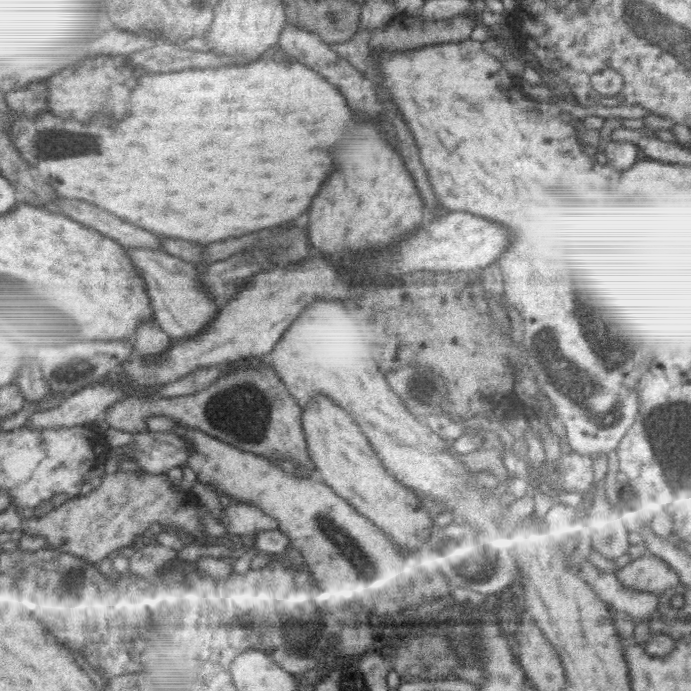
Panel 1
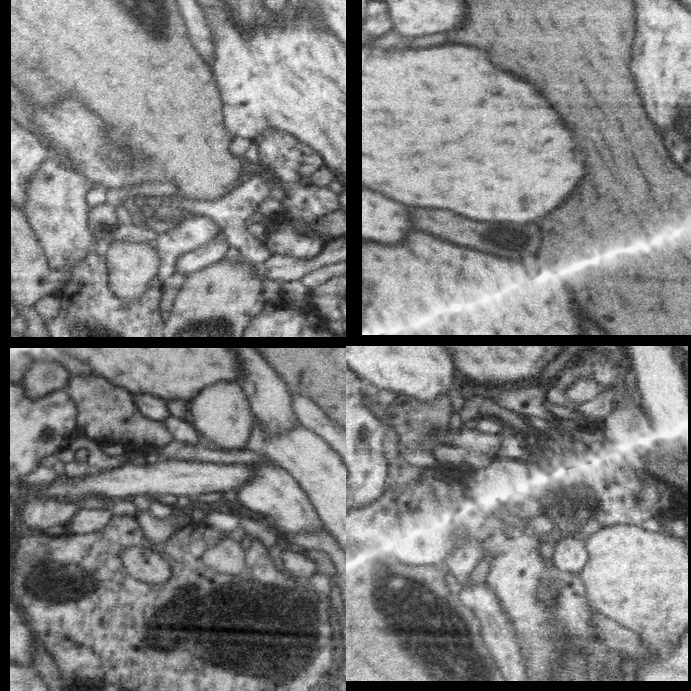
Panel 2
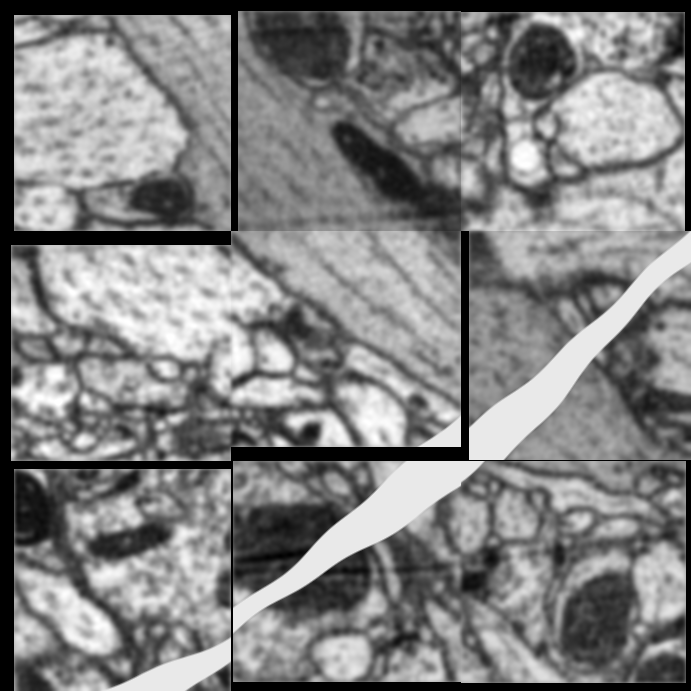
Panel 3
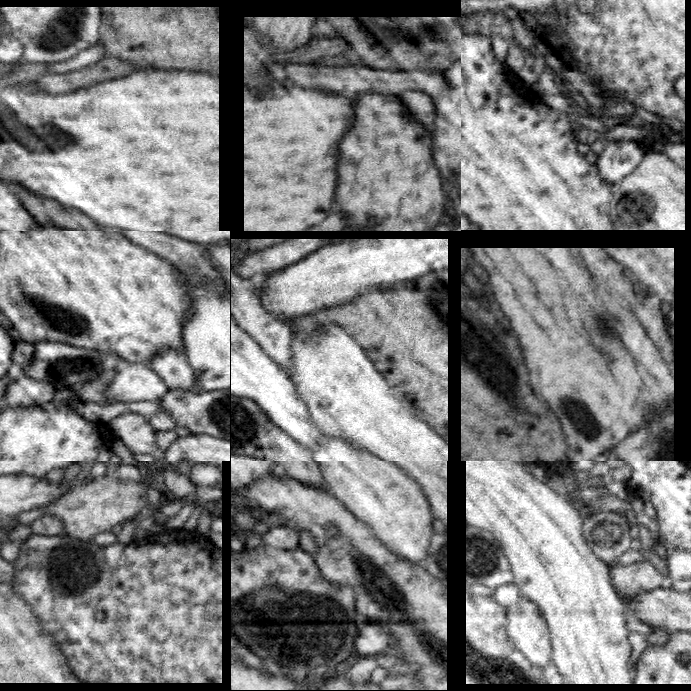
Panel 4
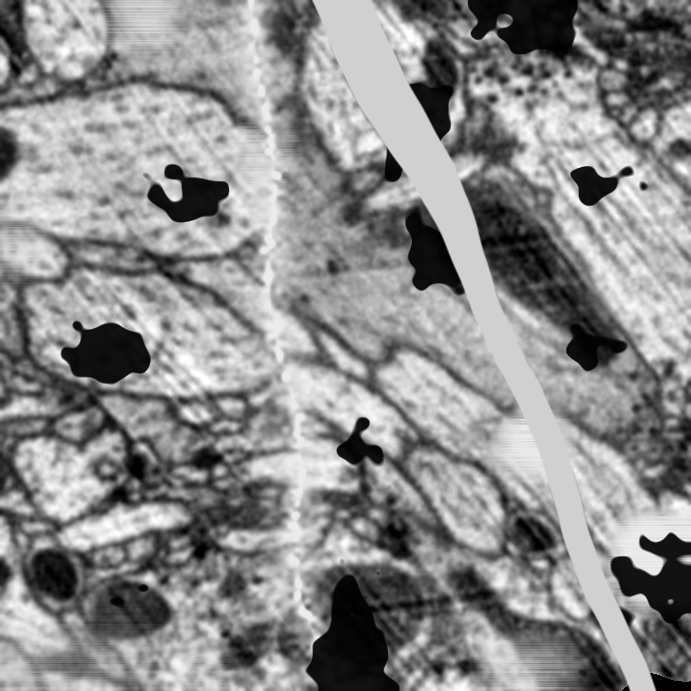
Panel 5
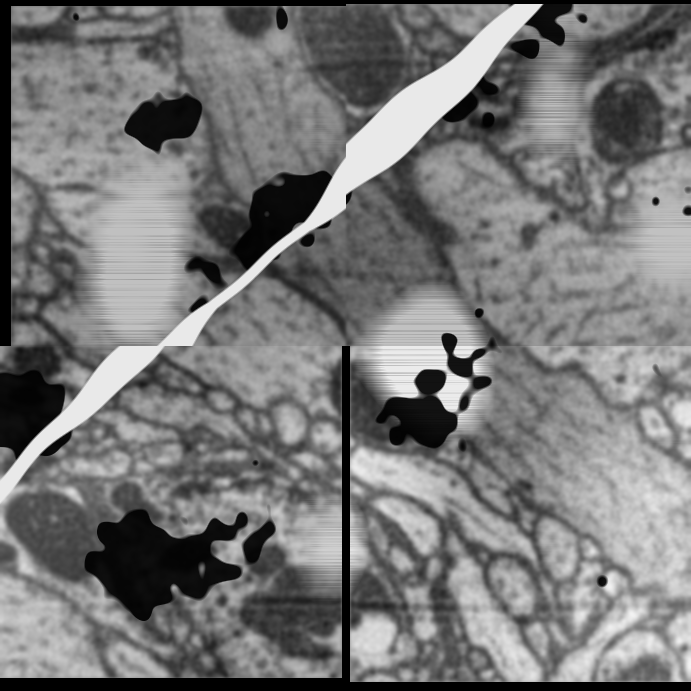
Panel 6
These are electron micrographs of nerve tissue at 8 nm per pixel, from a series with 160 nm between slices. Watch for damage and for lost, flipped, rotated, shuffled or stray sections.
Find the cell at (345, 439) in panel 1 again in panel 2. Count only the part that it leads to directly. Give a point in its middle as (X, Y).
(57, 209)

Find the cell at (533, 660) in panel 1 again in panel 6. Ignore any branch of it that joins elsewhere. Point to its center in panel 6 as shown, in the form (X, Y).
(559, 544)

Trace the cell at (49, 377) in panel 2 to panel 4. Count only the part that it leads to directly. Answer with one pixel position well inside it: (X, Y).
(23, 392)

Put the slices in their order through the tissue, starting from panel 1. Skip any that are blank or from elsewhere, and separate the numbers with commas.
1, 4, 5, 2, 3, 6

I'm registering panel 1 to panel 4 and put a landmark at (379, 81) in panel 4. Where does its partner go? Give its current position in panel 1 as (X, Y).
(358, 66)

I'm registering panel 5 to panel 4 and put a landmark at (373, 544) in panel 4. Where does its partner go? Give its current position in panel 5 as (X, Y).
(434, 525)

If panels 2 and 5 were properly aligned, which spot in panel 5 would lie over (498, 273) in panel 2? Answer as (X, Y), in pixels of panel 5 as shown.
(198, 295)

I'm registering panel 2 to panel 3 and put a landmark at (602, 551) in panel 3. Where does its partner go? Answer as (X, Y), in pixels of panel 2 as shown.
(213, 295)

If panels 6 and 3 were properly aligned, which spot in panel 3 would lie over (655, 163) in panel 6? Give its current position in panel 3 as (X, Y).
(578, 92)

